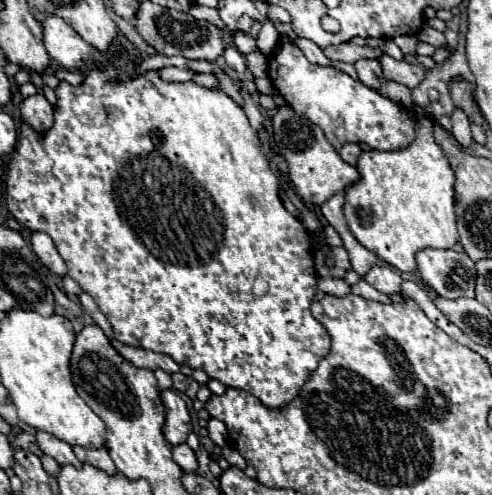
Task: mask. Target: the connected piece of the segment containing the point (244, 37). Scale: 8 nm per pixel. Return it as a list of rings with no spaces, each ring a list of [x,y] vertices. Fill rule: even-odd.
[[[237,31],[235,37],[233,37],[233,41],[235,41],[235,47],[237,47],[243,55],[247,55],[247,53],[251,53],[251,51],[257,51],[255,39],[251,39],[251,37],[249,37],[247,33],[243,33],[243,31]]]

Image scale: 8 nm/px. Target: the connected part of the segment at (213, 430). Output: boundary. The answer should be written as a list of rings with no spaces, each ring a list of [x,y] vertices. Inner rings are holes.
[[[211,419],[209,425],[207,425],[207,429],[209,429],[209,437],[211,437],[213,443],[217,443],[219,447],[227,445],[227,427],[225,427],[223,421]]]

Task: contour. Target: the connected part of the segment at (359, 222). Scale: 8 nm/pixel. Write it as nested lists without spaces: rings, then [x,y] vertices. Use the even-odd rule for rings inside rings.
[[[423,117],[417,121],[413,145],[409,149],[399,151],[363,151],[357,159],[359,181],[345,189],[345,205],[343,215],[345,221],[355,235],[355,239],[367,247],[369,251],[377,253],[383,261],[399,271],[415,271],[415,255],[421,249],[451,249],[459,241],[459,233],[455,227],[455,201],[451,201],[451,185],[455,183],[453,171],[449,167],[447,157],[433,141],[433,123],[431,119]]]

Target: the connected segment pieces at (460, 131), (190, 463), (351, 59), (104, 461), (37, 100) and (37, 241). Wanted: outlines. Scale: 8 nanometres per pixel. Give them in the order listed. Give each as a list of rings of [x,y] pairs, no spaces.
[[[455,109],[453,115],[451,115],[451,121],[453,121],[453,137],[459,141],[459,145],[461,145],[463,149],[467,149],[467,147],[473,143],[467,115],[465,115],[461,109]]]
[[[187,443],[173,447],[173,459],[185,473],[197,473],[197,459]]]
[[[345,41],[345,43],[339,43],[339,45],[329,45],[325,47],[325,55],[329,59],[337,59],[337,61],[343,61],[343,63],[355,63],[359,59],[365,59],[365,57],[381,57],[383,51],[375,51],[375,49],[369,49],[367,45],[365,47],[359,47],[355,45],[353,41]]]
[[[75,445],[73,451],[75,451],[75,455],[77,455],[79,461],[83,461],[83,463],[89,461],[89,465],[97,465],[99,469],[105,469],[107,473],[117,473],[117,467],[113,465],[113,461],[111,461],[111,457],[109,457],[109,453],[107,453],[105,447],[85,449],[81,445]]]
[[[35,93],[35,95],[25,97],[21,103],[21,115],[37,131],[45,131],[53,125],[53,107],[45,99],[43,93]]]
[[[33,233],[31,245],[33,245],[37,257],[41,259],[41,263],[43,263],[47,269],[51,269],[53,273],[57,273],[57,275],[61,275],[61,277],[67,273],[67,265],[65,265],[65,261],[63,261],[63,257],[59,255],[59,251],[55,249],[53,239],[51,239],[47,233]]]

